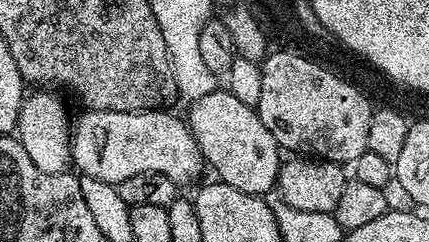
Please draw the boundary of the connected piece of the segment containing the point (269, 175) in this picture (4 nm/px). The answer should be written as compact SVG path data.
M220 87L190 102L189 108L191 110L185 113L187 126L203 153L204 162L210 172L211 169L215 172L214 176L218 180L254 197L270 194L276 188L281 150L269 127L261 123L256 106L241 103L241 99L237 99L237 95L233 95L230 89Z

